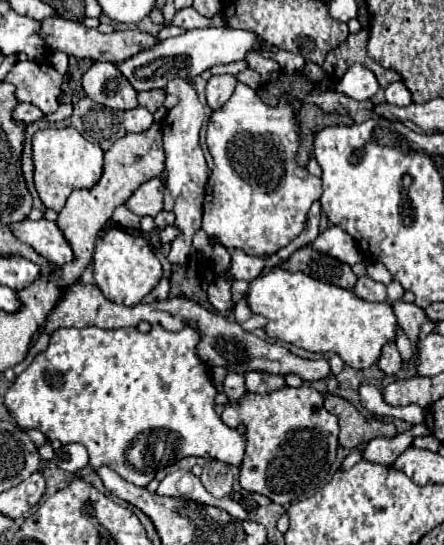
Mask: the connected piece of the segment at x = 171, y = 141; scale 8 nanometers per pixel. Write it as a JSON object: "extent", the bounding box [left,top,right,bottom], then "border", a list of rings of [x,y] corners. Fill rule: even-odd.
{"extent":[161,78,209,262],"border":[[[173,78],[165,86],[167,94],[173,94],[179,98],[179,104],[171,108],[161,124],[163,128],[163,146],[167,154],[167,188],[171,192],[171,198],[175,198],[175,228],[179,228],[179,236],[171,242],[171,252],[167,254],[169,262],[187,262],[187,256],[191,252],[191,238],[201,228],[201,216],[203,216],[203,198],[205,198],[205,184],[209,178],[209,168],[203,158],[203,150],[199,146],[199,130],[203,124],[203,106],[197,98],[195,88],[185,78]]]}

